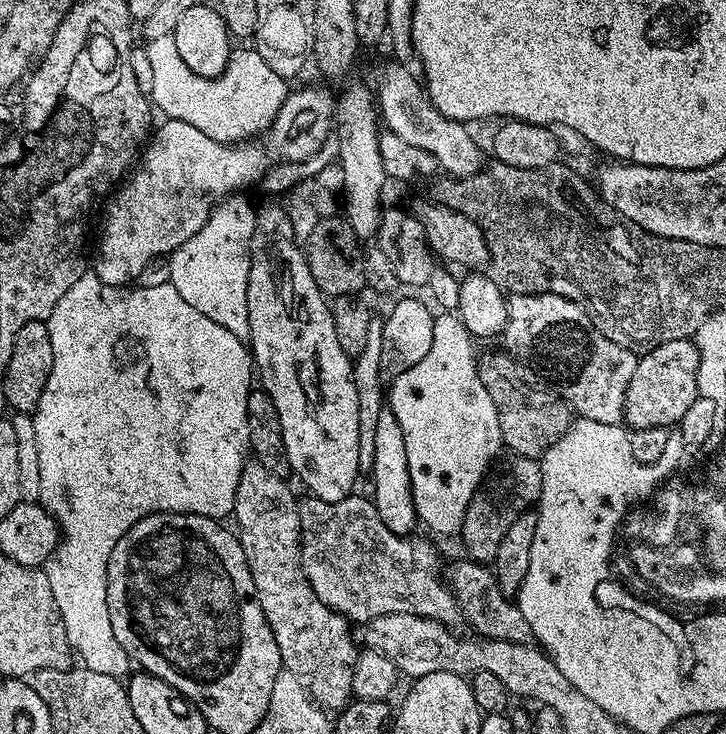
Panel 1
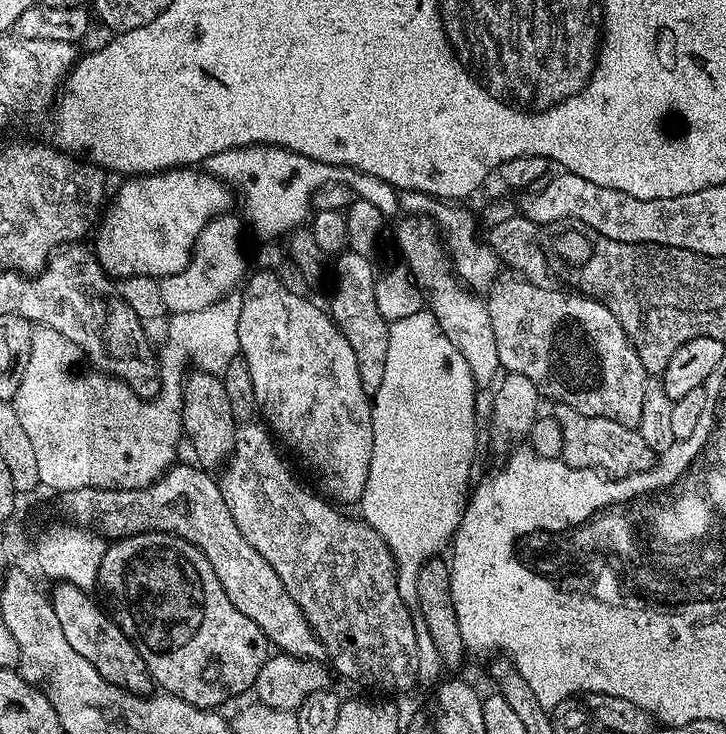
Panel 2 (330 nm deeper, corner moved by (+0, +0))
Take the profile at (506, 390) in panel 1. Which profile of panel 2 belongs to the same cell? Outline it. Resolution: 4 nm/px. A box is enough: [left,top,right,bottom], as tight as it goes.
[551,403,652,472]

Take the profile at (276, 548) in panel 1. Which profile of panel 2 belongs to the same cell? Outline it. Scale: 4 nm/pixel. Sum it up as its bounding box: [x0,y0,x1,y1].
[180,370,238,466]

